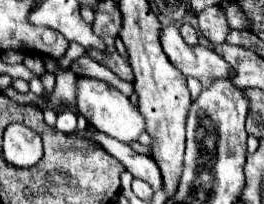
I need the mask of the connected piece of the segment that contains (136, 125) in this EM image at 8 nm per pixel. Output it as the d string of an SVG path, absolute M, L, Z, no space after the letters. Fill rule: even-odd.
M87 76L77 78L77 108L87 118L87 122L93 124L99 132L105 132L105 134L109 134L121 142L137 140L139 134L145 132L145 120L139 114L139 110L135 110L131 106L127 96L123 96L117 88L109 86L103 80L87 78Z

